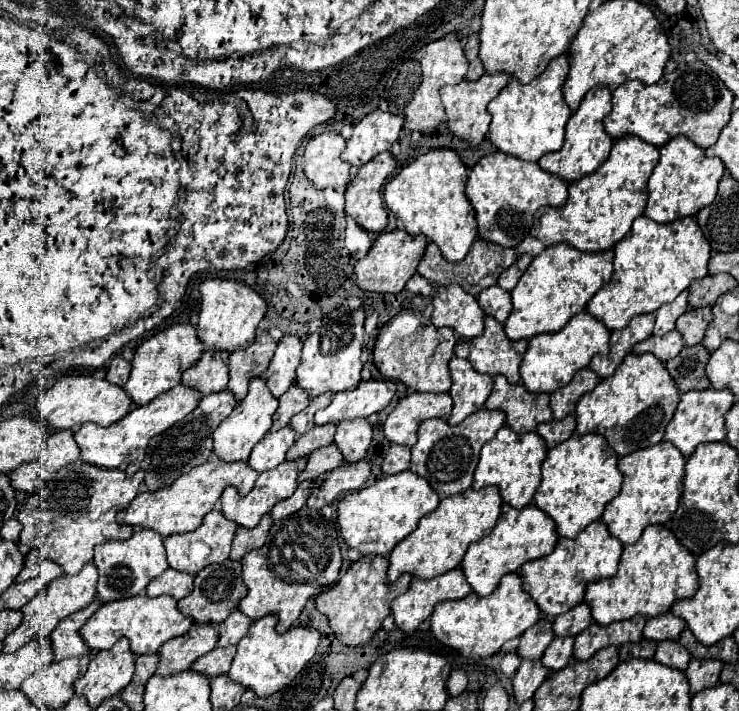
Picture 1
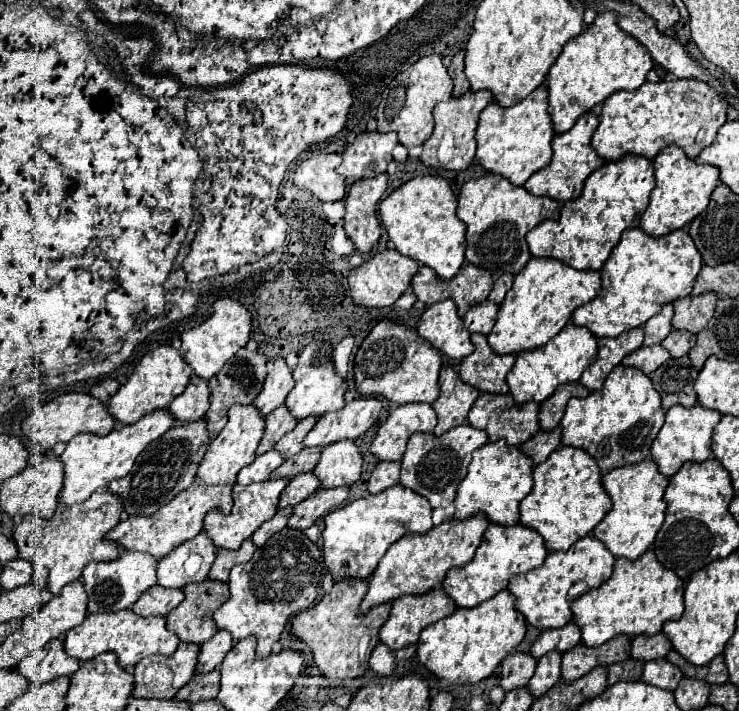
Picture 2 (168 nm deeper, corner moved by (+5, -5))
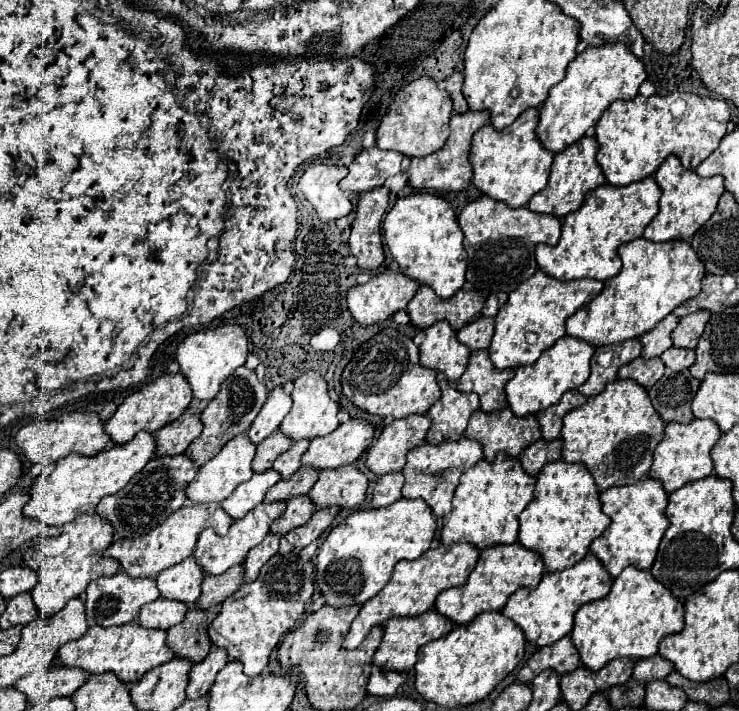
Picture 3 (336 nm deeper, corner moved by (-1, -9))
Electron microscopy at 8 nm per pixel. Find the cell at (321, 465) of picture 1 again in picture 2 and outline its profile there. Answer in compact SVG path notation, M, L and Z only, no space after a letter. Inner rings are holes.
M298 474L298 478L292 478L288 482L288 486L282 492L282 498L278 502L278 508L286 508L286 506L296 506L300 502L304 502L306 498L310 498L314 492L318 490L318 480L314 478L314 474Z

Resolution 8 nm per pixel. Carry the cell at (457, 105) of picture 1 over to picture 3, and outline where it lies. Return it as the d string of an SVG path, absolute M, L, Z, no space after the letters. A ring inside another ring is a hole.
M478 110L478 112L464 112L464 114L454 114L450 118L450 138L446 144L432 152L430 156L424 158L412 158L410 170L408 170L408 184L416 190L440 190L440 192L456 192L464 190L472 176L472 164L470 164L470 142L476 130L480 130L484 124L488 124L488 110Z

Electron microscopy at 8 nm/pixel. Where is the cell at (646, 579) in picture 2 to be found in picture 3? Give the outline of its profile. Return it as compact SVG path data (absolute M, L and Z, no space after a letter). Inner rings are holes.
M628 566L614 578L608 596L580 606L574 614L572 642L580 652L580 660L590 670L600 670L608 660L630 656L650 658L658 652L658 644L666 634L680 632L684 626L684 602L676 598L664 584L652 578L650 570Z

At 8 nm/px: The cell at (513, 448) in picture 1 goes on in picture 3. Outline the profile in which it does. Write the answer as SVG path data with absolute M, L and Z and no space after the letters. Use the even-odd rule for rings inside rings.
M496 458L496 462L480 460L460 478L452 500L452 512L446 518L440 542L470 542L478 548L512 544L518 540L518 516L532 498L534 478L522 468L520 458Z

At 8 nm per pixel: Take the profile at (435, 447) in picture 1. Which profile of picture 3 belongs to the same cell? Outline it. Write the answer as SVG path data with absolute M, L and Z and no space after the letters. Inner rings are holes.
M464 436L456 442L442 442L442 444L424 442L408 452L408 462L402 470L406 476L402 496L404 498L422 498L432 508L434 516L446 516L452 510L452 498L454 498L454 490L460 482L460 476L482 458L484 458L484 452L482 452L480 442L464 438Z

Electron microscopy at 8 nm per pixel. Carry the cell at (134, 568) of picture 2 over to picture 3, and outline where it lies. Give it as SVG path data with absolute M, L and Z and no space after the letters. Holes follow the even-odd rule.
M120 570L118 574L112 574L108 578L100 576L96 580L92 580L86 588L86 616L92 624L98 626L114 626L114 624L128 624L134 622L134 618L138 616L140 608L148 602L154 602L156 598L160 598L158 594L158 586L154 578L128 578L128 574L124 574L124 570Z

